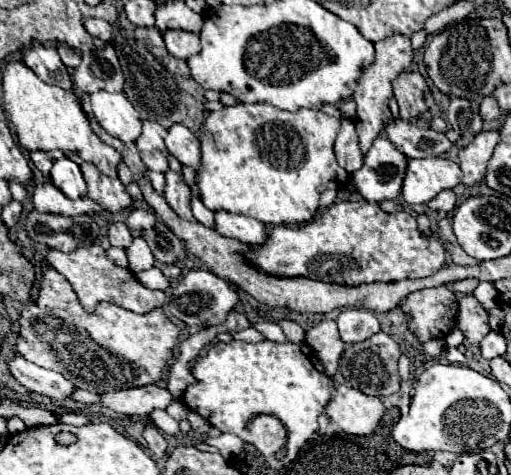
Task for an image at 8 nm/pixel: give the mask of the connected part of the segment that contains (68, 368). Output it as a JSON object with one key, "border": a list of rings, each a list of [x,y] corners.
{"border":[[[51,266],[43,272],[37,300],[21,310],[19,326],[17,352],[23,358],[55,370],[73,386],[95,394],[159,382],[179,338],[179,328],[161,308],[135,314],[101,302],[93,314],[87,314],[67,278]]]}

